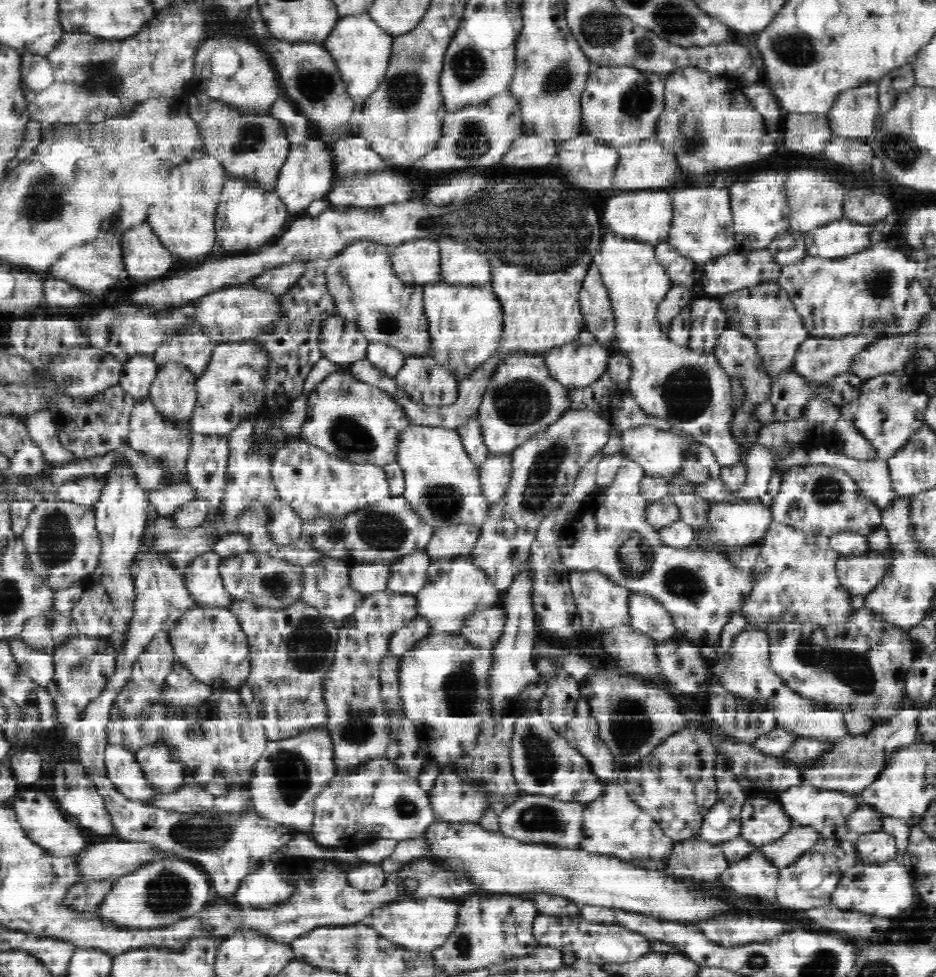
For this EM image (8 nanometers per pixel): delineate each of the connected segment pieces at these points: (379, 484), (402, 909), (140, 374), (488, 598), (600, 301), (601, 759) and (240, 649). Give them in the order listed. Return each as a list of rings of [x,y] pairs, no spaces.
[[[292,438],[271,458],[270,478],[278,496],[292,506],[303,520],[318,516],[344,518],[360,507],[391,495],[384,467],[338,458],[300,438]]]
[[[426,896],[418,900],[396,898],[383,904],[384,906],[378,905],[378,908],[374,908],[370,914],[372,928],[380,932],[384,938],[412,950],[432,951],[438,948],[456,927],[459,906],[456,906],[452,900],[440,896]]]
[[[134,352],[124,361],[118,384],[136,400],[149,396],[150,385],[159,368],[153,353]]]
[[[468,557],[438,559],[428,569],[428,580],[417,596],[418,615],[428,619],[431,629],[440,633],[461,634],[467,618],[475,612],[501,604],[501,592],[486,573]]]
[[[592,261],[580,290],[580,306],[585,330],[595,335],[599,345],[609,346],[615,338],[615,317],[609,290],[600,269]]]
[[[584,696],[576,702],[576,712],[574,718],[568,722],[565,737],[572,748],[580,750],[588,758],[592,772],[600,780],[614,778],[614,756],[598,736],[596,718],[590,714],[590,704]]]
[[[196,605],[173,626],[171,643],[177,664],[184,664],[198,680],[212,688],[240,688],[250,676],[250,645],[243,623],[228,606]]]

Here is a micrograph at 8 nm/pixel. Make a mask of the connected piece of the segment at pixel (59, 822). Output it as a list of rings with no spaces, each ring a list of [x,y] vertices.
[[[24,790],[20,792],[14,800],[12,806],[18,816],[18,821],[24,827],[27,835],[34,840],[34,843],[44,847],[50,855],[76,855],[80,853],[88,844],[86,844],[86,831],[80,827],[80,823],[76,821],[74,816],[62,812],[58,808],[58,804],[54,802],[54,798],[46,796],[40,790]]]

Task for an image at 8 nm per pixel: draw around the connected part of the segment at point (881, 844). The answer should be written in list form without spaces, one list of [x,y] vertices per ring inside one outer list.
[[[882,829],[854,838],[858,857],[864,863],[883,863],[898,858],[900,848],[892,834]]]

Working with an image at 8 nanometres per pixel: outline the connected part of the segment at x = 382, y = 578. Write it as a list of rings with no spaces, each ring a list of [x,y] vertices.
[[[389,560],[355,562],[353,569],[349,569],[354,589],[358,589],[364,596],[386,589],[391,575],[392,563],[394,562],[390,562]]]

